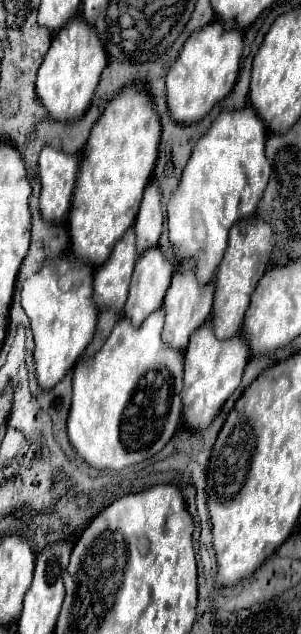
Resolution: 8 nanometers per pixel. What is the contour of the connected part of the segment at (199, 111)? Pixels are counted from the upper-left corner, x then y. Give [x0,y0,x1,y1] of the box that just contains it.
[167,21,243,123]

